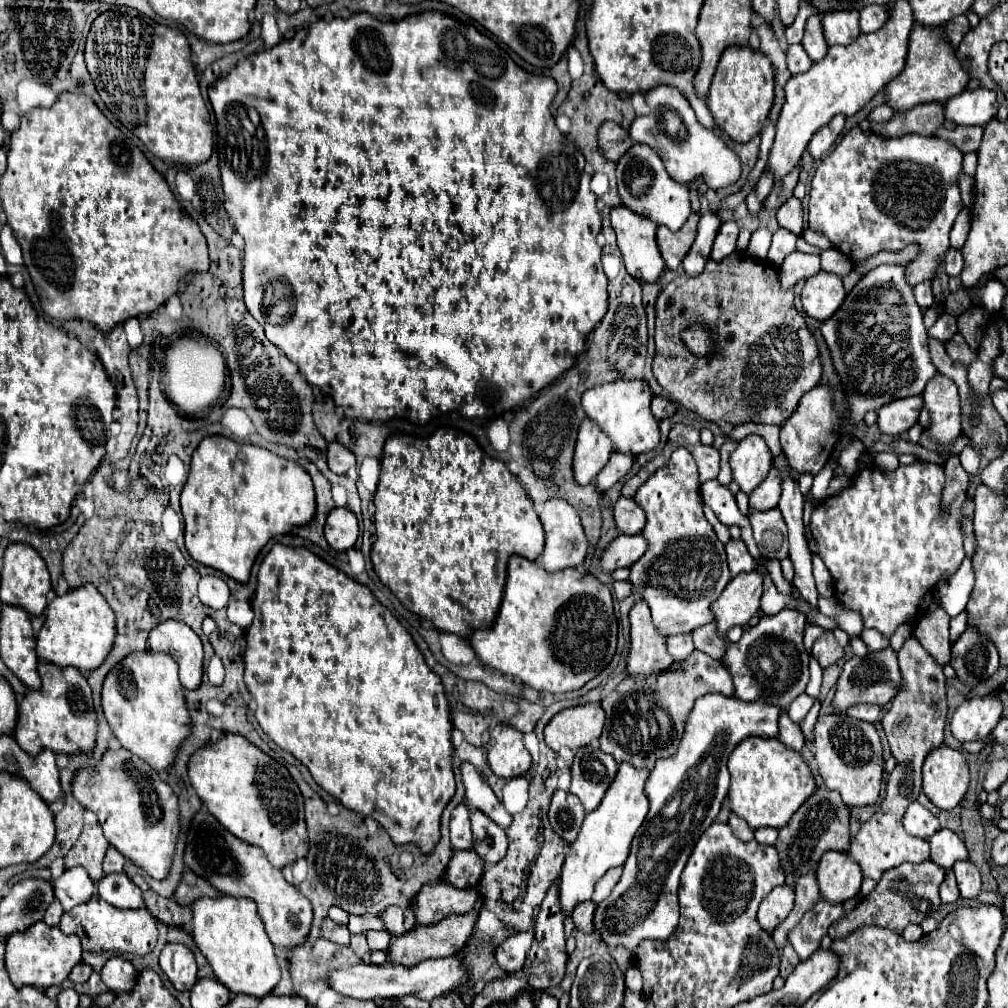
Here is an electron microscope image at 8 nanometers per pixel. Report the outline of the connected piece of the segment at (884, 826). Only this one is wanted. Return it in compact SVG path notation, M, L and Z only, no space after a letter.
M911 635L901 651L897 653L899 667L903 675L903 685L895 695L891 709L883 717L883 731L891 745L891 753L897 759L895 771L889 775L887 795L879 811L861 825L857 835L851 839L851 847L847 855L859 863L863 877L871 877L879 881L887 869L899 867L905 861L925 861L929 859L927 841L921 837L909 835L903 825L903 813L909 803L913 803L921 791L921 769L925 757L943 745L943 731L945 731L945 717L947 717L947 697L945 697L945 675L939 663L923 649L919 639Z

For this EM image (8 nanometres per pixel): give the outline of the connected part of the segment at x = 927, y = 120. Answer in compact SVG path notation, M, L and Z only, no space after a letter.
M927 103L917 105L907 113L897 113L889 123L873 125L873 131L883 137L917 133L923 137L935 137L935 131L943 125L943 105L941 103Z

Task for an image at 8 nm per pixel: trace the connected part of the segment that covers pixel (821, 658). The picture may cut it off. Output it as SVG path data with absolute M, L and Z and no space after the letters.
M821 635L813 645L813 657L819 661L823 669L835 665L843 655L845 655L843 647L839 647L831 635Z

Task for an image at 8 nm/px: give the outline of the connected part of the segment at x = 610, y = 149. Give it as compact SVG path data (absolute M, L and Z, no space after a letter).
M605 121L599 127L597 133L597 143L599 143L599 151L609 159L609 161L619 161L619 157L633 145L631 137L625 129L621 129L617 123L613 121Z

